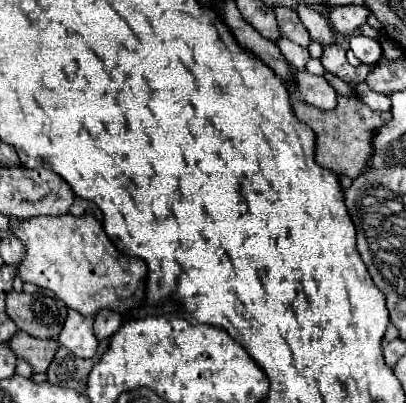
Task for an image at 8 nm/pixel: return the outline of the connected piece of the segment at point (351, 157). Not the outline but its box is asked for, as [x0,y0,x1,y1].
[294,96,390,180]

